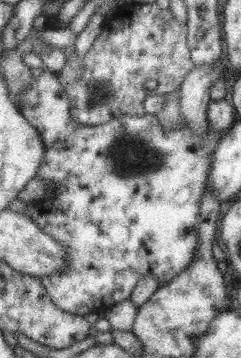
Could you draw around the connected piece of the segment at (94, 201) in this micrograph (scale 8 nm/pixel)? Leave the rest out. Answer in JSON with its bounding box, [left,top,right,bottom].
[17,71,222,317]

